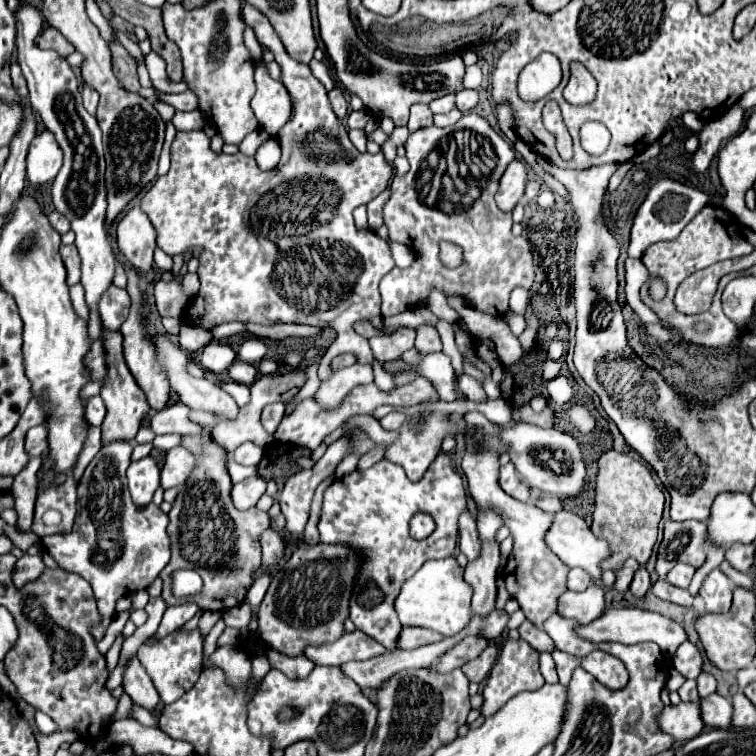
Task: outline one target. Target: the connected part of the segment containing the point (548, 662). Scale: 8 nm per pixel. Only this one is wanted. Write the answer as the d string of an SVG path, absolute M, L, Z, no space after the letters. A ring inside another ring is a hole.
M550 653L540 655L540 671L546 679L546 683L558 683L558 673L556 673L556 663L552 661Z

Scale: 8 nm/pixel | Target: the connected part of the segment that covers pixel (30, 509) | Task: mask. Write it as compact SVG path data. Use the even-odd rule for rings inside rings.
M32 457L28 461L26 469L14 477L14 485L10 489L10 493L14 497L14 509L18 513L16 529L20 533L28 533L32 527L40 467L42 467L42 457Z

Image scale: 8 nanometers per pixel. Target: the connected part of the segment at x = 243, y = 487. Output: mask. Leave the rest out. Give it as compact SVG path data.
M248 477L242 483L232 487L230 497L232 497L232 503L236 505L236 509L246 511L258 503L258 499L264 495L264 491L266 491L266 483L262 477Z

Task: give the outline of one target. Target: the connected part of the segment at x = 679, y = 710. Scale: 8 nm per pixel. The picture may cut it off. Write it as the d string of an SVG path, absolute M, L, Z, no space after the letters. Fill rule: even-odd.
M700 701L664 707L660 727L678 743L690 741L692 737L700 735L700 731L704 729L704 721L700 721Z

